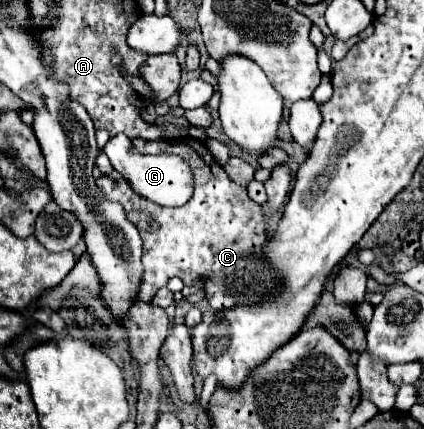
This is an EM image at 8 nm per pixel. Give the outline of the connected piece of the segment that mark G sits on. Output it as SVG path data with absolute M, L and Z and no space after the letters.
M116 135L112 137L106 147L104 153L108 155L112 167L128 181L128 185L136 191L136 195L164 205L164 207L180 207L184 203L188 203L188 199L194 193L194 177L190 171L190 165L180 157L180 155L172 155L172 153L160 153L160 155L144 155L138 153L132 145L132 141L126 135Z

